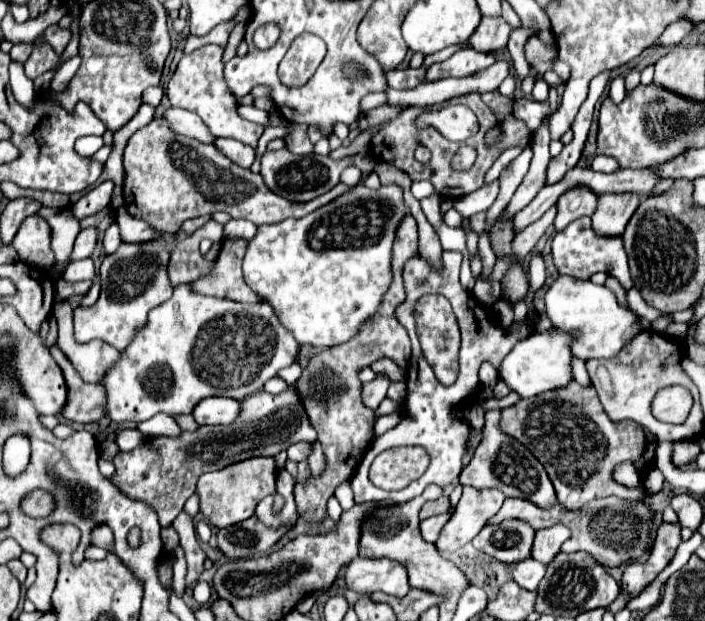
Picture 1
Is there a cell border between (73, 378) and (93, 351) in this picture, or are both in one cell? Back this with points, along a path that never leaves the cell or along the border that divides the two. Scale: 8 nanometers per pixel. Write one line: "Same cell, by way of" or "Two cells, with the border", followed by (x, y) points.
Two cells, with the border (57, 343), (60, 350), (66, 354), (70, 362), (73, 362), (76, 370), (78, 370), (80, 376), (86, 382), (96, 383), (101, 381)

